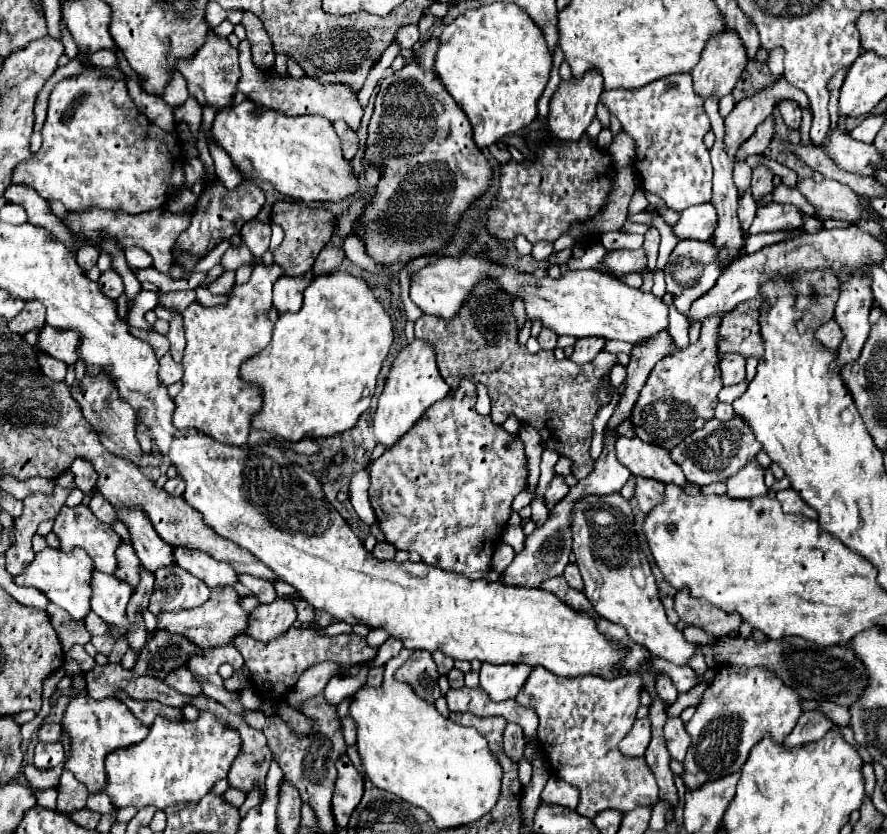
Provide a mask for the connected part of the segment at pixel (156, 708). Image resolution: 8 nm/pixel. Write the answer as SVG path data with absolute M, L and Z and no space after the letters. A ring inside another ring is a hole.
M126 697L122 699L136 715L140 721L144 721L144 725L152 725L150 721L156 717L156 715L162 715L162 717L168 717L168 719L180 719L182 717L182 711L180 709L174 709L174 707L166 707L166 705L160 705L158 701L128 701Z

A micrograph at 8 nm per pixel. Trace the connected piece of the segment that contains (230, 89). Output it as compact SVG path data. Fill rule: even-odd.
M210 29L200 53L196 53L192 61L180 61L178 71L184 75L190 87L190 95L198 101L198 105L210 105L216 111L232 107L234 95L238 91L236 83L240 81L240 69L238 69L238 51L228 43L228 39L218 39Z

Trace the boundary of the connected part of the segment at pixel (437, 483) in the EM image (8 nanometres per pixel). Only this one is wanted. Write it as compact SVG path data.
M462 381L444 401L432 405L422 421L372 463L370 499L386 541L396 549L416 551L426 565L460 573L468 579L484 579L486 571L490 571L492 549L500 543L508 525L512 499L524 491L526 455L520 437L506 433L490 417L478 415L474 403L476 385Z

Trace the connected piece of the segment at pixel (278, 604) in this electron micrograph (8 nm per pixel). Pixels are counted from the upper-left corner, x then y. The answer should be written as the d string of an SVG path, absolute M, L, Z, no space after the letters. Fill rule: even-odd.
M276 599L270 605L260 605L256 611L252 611L252 625L248 625L248 635L258 641L272 641L280 637L280 633L286 633L298 613L292 601L288 599Z

